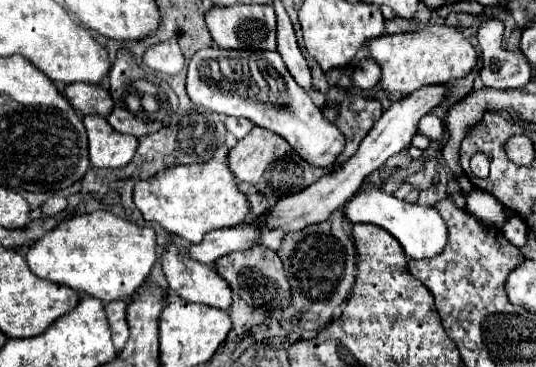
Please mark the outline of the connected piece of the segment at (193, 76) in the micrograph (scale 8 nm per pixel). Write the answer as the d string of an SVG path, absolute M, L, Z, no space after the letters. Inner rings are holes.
M217 46L203 48L201 52L195 52L195 56L189 62L189 76L187 76L187 88L189 98L195 106L203 106L217 114L227 114L235 118L247 118L253 124L267 128L279 136L283 136L289 146L309 164L315 164L319 168L339 168L335 166L337 156L343 150L345 138L339 132L335 124L329 124L321 110L313 104L309 94L293 80L289 70L285 68L281 56L277 52L249 52L249 50L223 50Z

